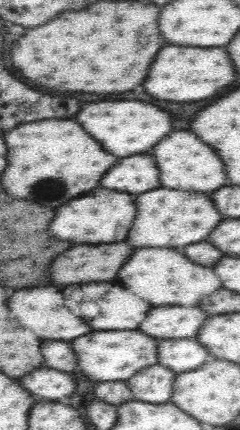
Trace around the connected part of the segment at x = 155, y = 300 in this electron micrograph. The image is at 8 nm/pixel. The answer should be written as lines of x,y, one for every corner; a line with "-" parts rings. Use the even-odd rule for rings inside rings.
134,250
128,260
118,270
116,278
106,282
112,286
120,286
126,294
130,294
134,300
144,300
151,307
156,306
194,306
200,298
208,296
210,292
218,290
218,278
210,268
202,268
196,264
190,264
182,254
176,250

